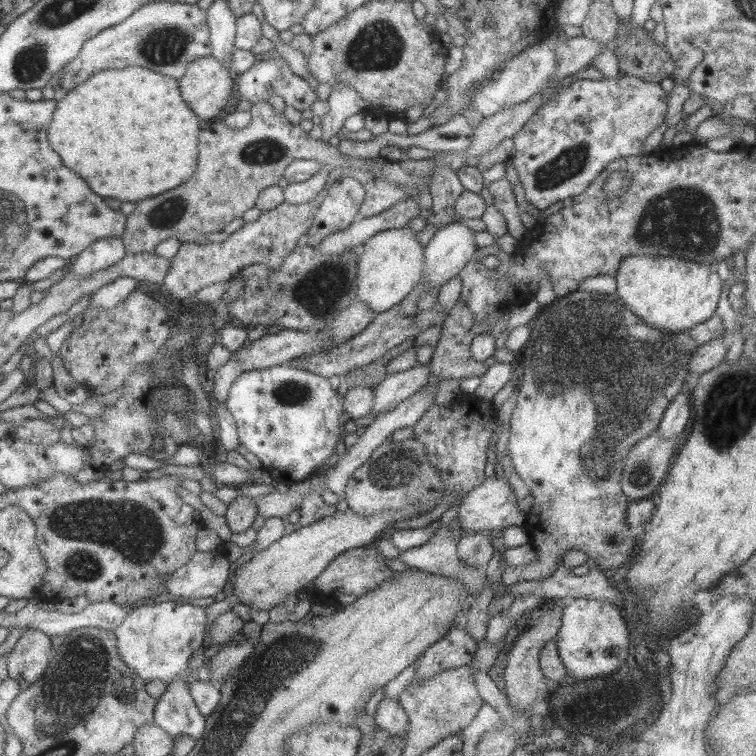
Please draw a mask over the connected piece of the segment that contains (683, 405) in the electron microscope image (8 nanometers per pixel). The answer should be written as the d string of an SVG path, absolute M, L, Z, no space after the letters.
M684 390L668 405L661 423L658 425L657 432L663 438L675 438L686 428L690 414L692 414L691 400L688 398L688 390Z

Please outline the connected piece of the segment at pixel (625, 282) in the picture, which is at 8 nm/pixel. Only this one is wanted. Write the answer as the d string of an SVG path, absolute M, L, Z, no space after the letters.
M628 256L621 259L615 280L621 303L644 324L670 334L696 327L716 313L723 281L716 266L698 264L676 256Z

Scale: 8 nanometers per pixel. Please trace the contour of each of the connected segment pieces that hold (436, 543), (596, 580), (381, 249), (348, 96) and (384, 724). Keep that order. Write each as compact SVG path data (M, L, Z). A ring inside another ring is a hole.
M454 518L450 526L444 526L435 532L434 537L423 545L415 546L400 551L397 558L405 562L414 569L425 570L434 574L441 574L445 577L456 577L462 581L472 592L480 592L486 582L484 568L468 567L464 561L458 556L457 544L465 534L464 528L461 526L461 518Z
M556 563L557 569L552 576L538 580L524 580L509 586L508 593L515 597L521 594L540 595L541 598L586 598L600 600L615 605L624 604L624 596L618 588L608 582L601 568L590 570L583 576L576 576L572 568L566 568L561 563Z
M408 226L377 232L360 250L356 288L358 301L376 314L400 306L407 294L420 283L424 269L424 246Z
M338 83L332 87L328 97L329 110L321 117L321 140L328 143L331 136L336 135L345 120L353 114L369 112L369 102L366 102L348 83Z
M384 697L376 708L376 725L390 736L405 736L409 730L409 717L396 699Z

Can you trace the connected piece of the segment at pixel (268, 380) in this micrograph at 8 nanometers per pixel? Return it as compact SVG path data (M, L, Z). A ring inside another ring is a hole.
M285 363L244 372L232 384L223 403L237 422L241 445L260 459L262 469L268 471L273 479L290 486L313 477L335 453L338 440L346 436L342 422L342 412L345 411L343 397L326 378Z

